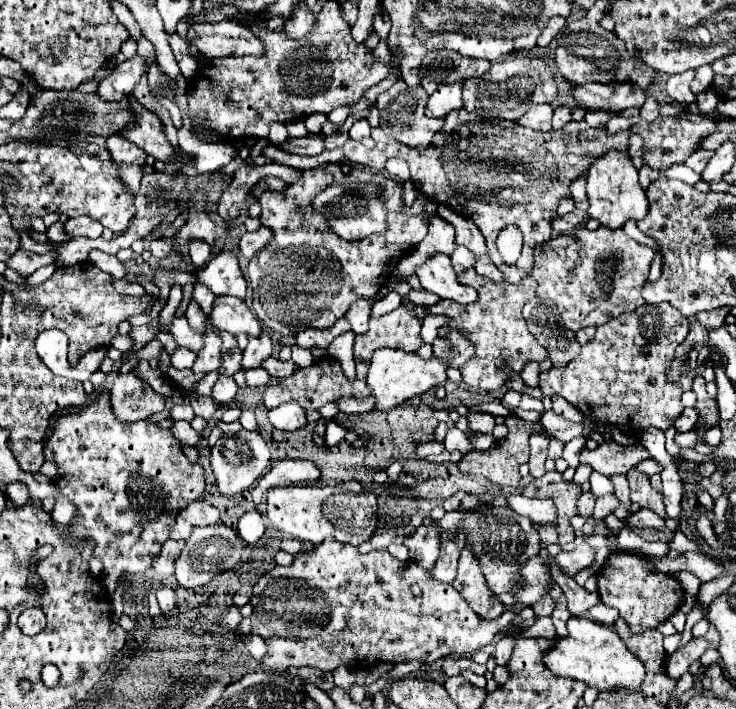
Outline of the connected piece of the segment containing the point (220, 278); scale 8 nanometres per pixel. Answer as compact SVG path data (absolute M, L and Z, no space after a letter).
M222 251L214 255L204 269L196 269L198 283L210 287L214 295L234 295L244 299L246 295L246 281L242 277L238 255L232 251Z

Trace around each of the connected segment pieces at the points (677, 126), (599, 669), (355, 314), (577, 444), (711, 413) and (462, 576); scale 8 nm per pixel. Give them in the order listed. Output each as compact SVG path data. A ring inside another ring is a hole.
M680 113L676 117L658 117L652 123L646 123L642 127L642 137L644 137L644 161L652 167L652 169L668 169L676 163L684 163L696 149L700 139L712 135L716 131L714 127L714 119L708 119L704 115L698 113Z
M570 617L568 637L552 639L552 647L546 649L542 661L546 663L546 669L554 675L580 679L586 685L596 687L598 691L614 687L636 689L644 681L644 665L626 649L624 641L616 635L616 631L586 617Z
M358 299L354 307L348 309L346 319L352 325L354 333L364 333L368 329L368 313L370 313L370 303L366 299Z
M576 437L576 439L572 439L570 443L566 443L566 447L564 447L562 457L568 461L568 465L572 467L572 469L576 469L578 465L580 465L580 463L578 463L578 451L584 447L584 443L586 443L584 437Z
M696 397L696 405L694 409L698 411L700 419L698 419L698 425L696 425L696 431L698 431L698 443L704 443L704 433L706 429L718 425L720 421L720 413L718 413L718 403L714 397Z
M468 547L460 555L458 575L452 585L466 599L466 603L470 603L474 613L482 615L482 619L494 619L504 613L504 605L494 601L494 593L488 589L486 579L480 573L480 567L476 567L476 561Z

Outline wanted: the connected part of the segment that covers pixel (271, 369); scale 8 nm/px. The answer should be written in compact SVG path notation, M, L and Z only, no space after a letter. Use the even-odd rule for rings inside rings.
M268 357L268 359L262 363L262 367L270 373L270 377L276 377L276 379L290 377L290 375L294 375L294 371L300 369L292 359L280 361L280 359L276 359L276 357Z

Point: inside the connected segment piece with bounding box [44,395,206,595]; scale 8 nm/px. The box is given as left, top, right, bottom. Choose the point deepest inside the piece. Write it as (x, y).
(98, 456)

